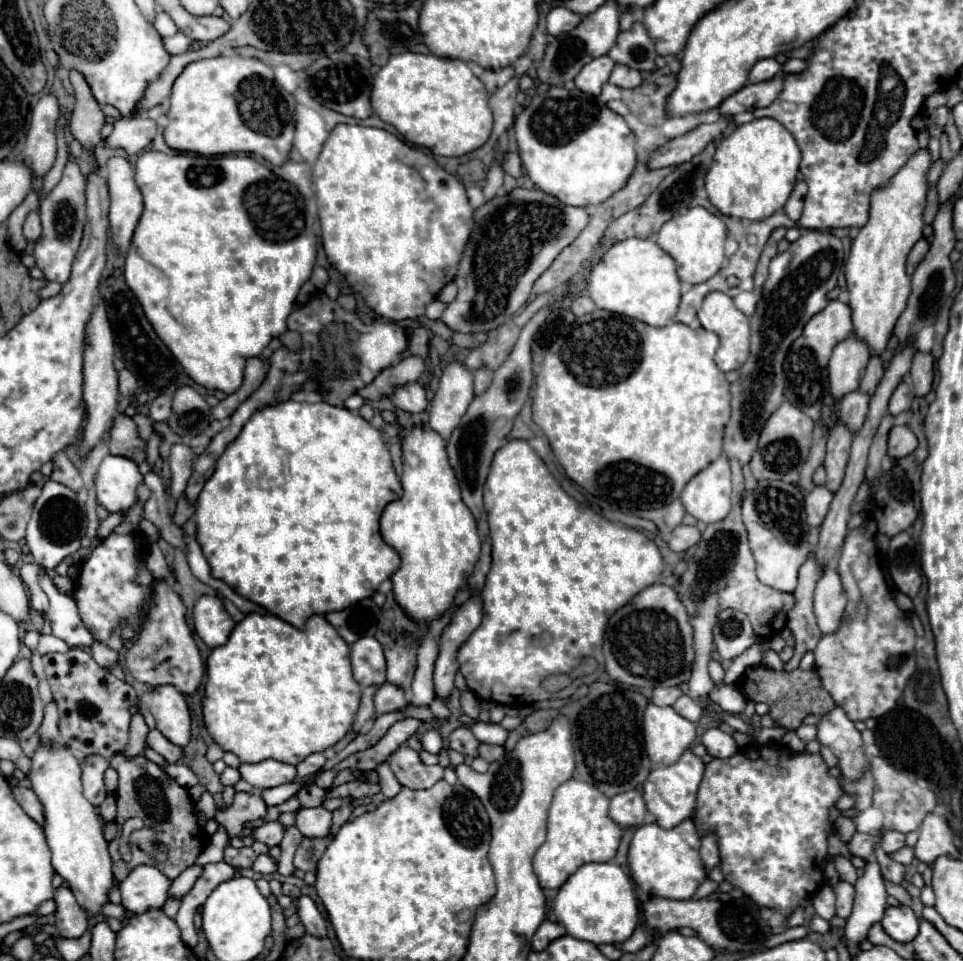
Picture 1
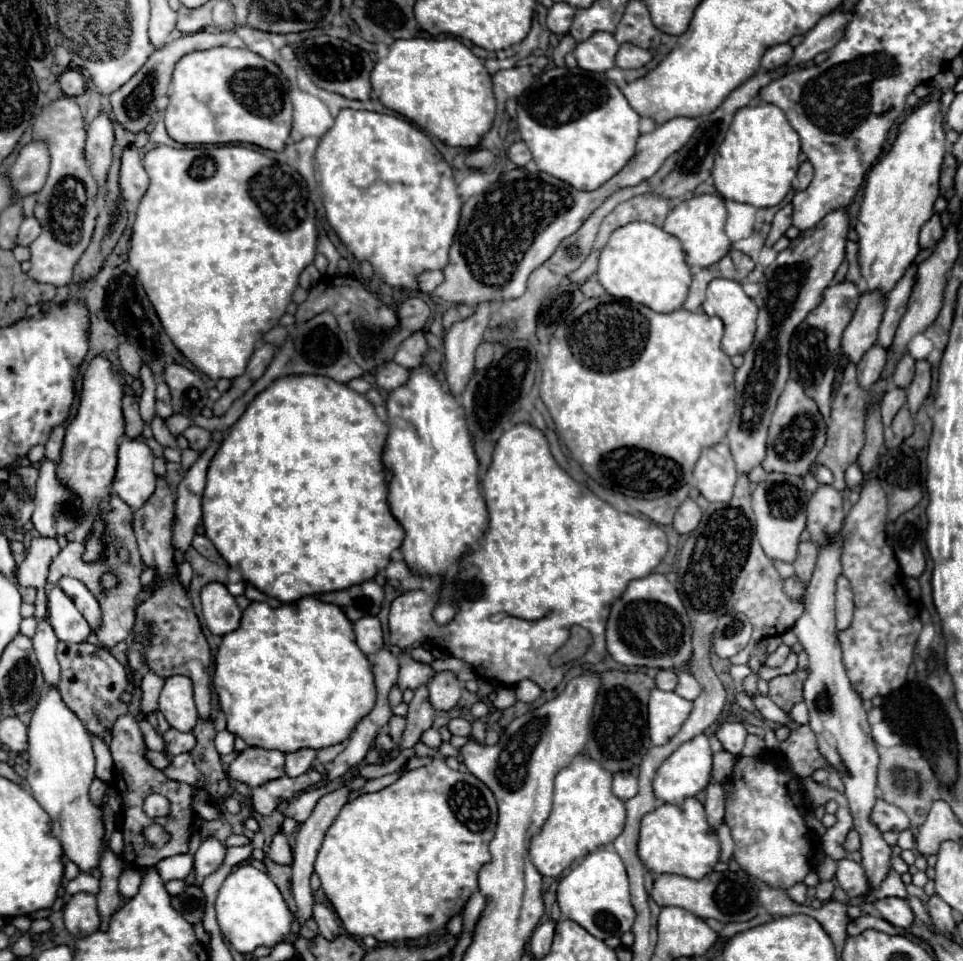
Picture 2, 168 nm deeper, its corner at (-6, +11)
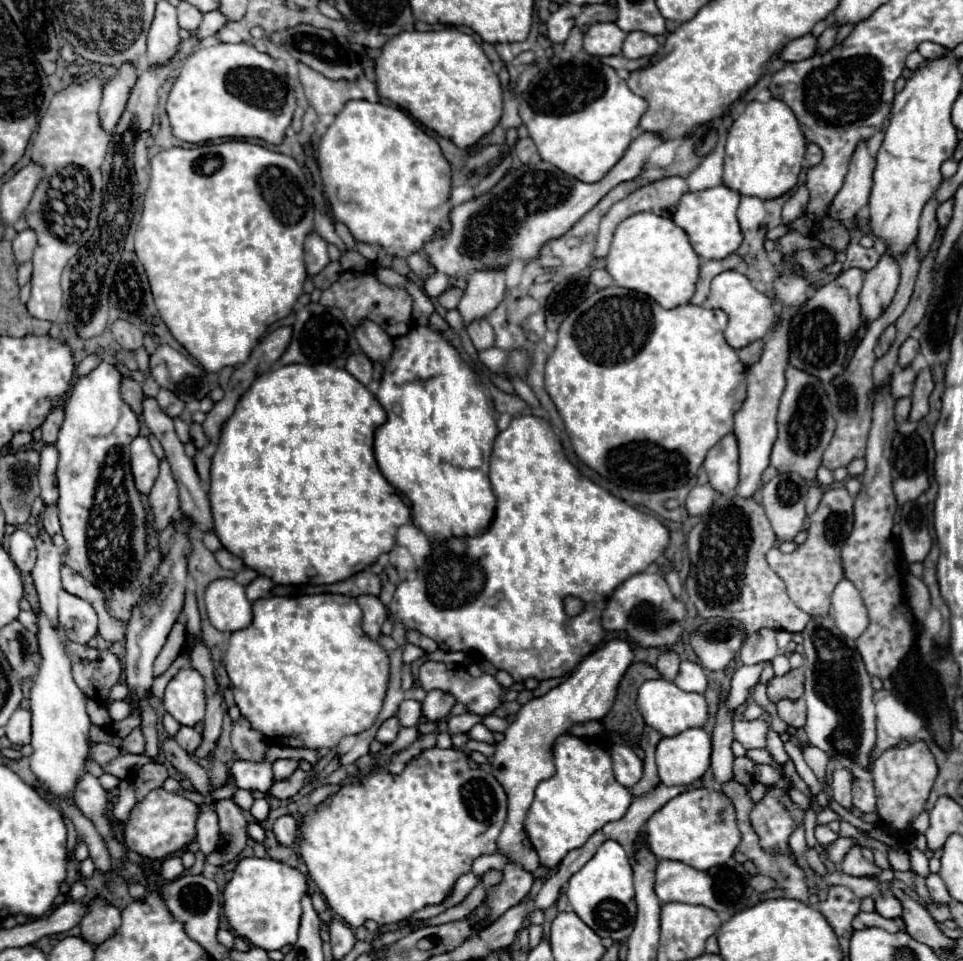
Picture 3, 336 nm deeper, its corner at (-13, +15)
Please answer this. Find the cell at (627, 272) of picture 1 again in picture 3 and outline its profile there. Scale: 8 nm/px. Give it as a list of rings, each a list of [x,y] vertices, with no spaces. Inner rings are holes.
[[[638,212],[626,218],[614,232],[606,270],[620,288],[630,288],[654,298],[662,308],[688,304],[694,296],[700,258],[688,242],[688,236],[670,218],[650,212]]]

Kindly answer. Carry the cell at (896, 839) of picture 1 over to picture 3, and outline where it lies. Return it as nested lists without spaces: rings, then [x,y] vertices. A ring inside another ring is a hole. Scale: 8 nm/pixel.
[[[854,780],[852,782],[852,796],[854,796],[854,806],[862,812],[876,812],[878,804],[878,794],[874,792],[874,784],[870,780]]]

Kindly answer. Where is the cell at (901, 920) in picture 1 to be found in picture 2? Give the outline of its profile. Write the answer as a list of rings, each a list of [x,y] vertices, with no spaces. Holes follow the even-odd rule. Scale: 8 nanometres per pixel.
[[[883,898],[883,900],[875,900],[873,902],[875,910],[879,912],[879,916],[899,928],[909,928],[911,922],[915,920],[907,900],[903,898]]]

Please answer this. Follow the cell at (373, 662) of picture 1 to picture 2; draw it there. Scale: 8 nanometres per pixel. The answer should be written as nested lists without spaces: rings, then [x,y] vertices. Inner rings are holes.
[[[375,616],[359,618],[353,624],[353,628],[355,628],[357,646],[361,648],[363,654],[373,656],[377,650],[383,648],[383,630],[381,630],[381,622]]]

